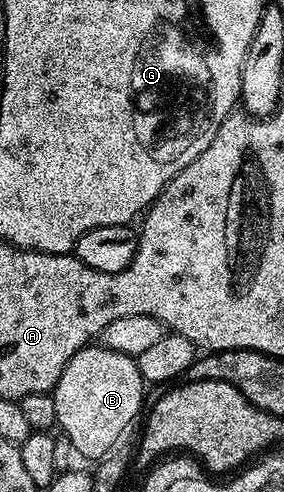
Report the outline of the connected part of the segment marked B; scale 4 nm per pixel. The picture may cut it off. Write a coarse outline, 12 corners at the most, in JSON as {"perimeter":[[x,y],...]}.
{"perimeter":[[84,347],[53,388],[73,453],[99,460],[135,425],[142,373]]}

